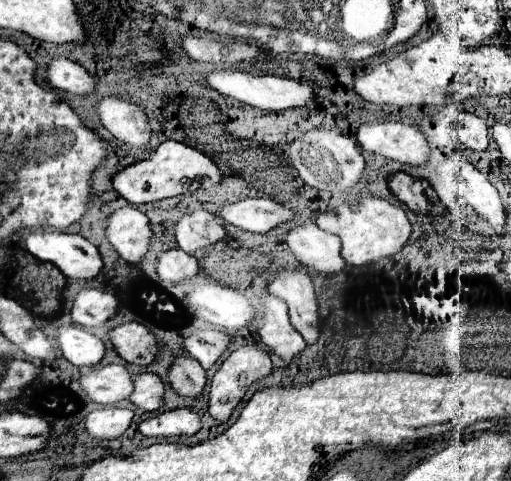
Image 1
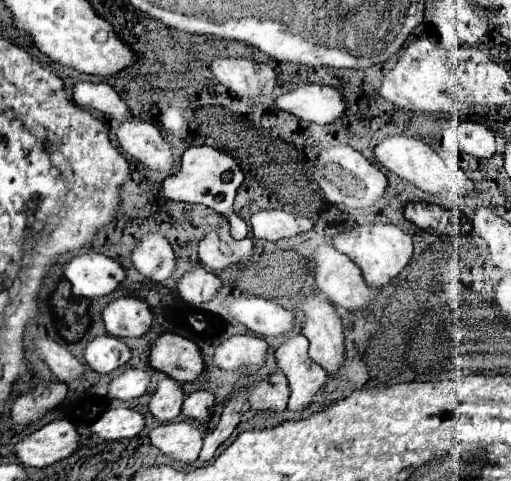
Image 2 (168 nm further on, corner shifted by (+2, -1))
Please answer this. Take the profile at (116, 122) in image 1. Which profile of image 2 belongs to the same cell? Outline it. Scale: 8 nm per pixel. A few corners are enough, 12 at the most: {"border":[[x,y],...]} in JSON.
{"border":[[138,116],[116,126],[124,152],[152,170],[168,170],[172,150]]}

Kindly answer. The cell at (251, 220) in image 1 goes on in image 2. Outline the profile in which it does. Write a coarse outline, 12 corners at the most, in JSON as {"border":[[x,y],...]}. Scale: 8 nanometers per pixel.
{"border":[[258,210],[252,236],[290,238],[312,228],[312,220],[284,210]]}

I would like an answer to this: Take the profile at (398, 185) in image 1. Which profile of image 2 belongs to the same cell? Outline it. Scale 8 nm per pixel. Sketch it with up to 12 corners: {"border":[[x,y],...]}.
{"border":[[408,202],[404,218],[432,234],[468,234],[469,221],[459,225],[450,210]]}

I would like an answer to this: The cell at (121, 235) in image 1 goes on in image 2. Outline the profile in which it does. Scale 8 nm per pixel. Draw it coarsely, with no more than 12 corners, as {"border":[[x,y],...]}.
{"border":[[158,232],[142,234],[132,266],[164,282],[174,272],[174,252]]}

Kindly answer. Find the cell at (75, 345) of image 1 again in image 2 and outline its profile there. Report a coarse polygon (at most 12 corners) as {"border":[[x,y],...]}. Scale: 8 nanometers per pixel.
{"border":[[104,334],[86,344],[84,360],[108,374],[130,360],[130,348]]}

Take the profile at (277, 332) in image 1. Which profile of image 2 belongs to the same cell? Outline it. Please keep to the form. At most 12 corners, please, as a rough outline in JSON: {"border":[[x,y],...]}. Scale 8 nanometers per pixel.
{"border":[[290,334],[274,352],[290,386],[288,410],[312,402],[326,370],[308,340]]}

